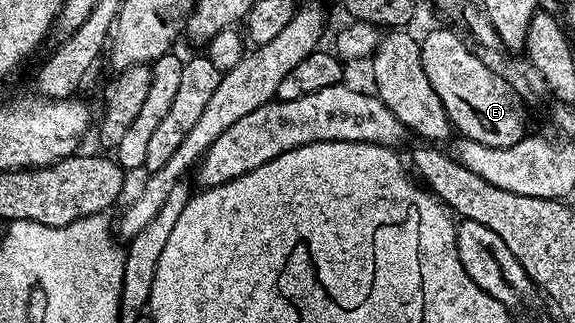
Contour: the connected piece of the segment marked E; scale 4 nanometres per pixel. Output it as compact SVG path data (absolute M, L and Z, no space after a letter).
M434 29L420 41L424 75L428 75L428 83L432 83L432 91L440 95L440 103L444 103L444 111L448 115L451 126L459 129L462 137L472 139L476 143L484 143L488 147L512 147L520 138L527 136L528 129L522 122L522 101L518 93L498 73L493 73L456 34L450 29Z

